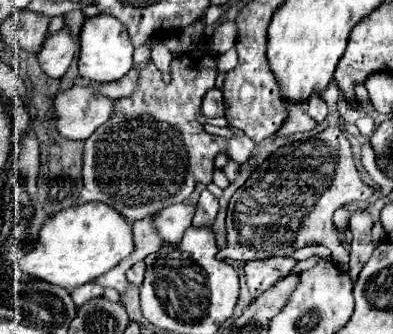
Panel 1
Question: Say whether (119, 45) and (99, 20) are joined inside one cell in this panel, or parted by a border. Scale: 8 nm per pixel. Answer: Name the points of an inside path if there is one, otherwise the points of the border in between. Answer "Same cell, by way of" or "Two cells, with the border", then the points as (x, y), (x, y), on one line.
Same cell, by way of (111, 33)

